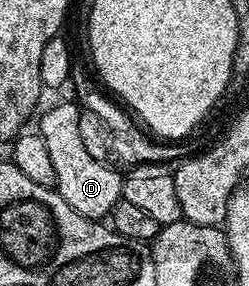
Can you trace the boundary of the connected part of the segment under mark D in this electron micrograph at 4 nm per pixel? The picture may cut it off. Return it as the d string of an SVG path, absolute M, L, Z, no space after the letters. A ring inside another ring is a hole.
M57 104L50 112L41 116L39 134L45 140L55 166L57 183L55 190L79 214L88 220L104 221L122 199L122 173L112 172L105 164L100 164L89 153L85 140L81 137L81 112L73 104Z

